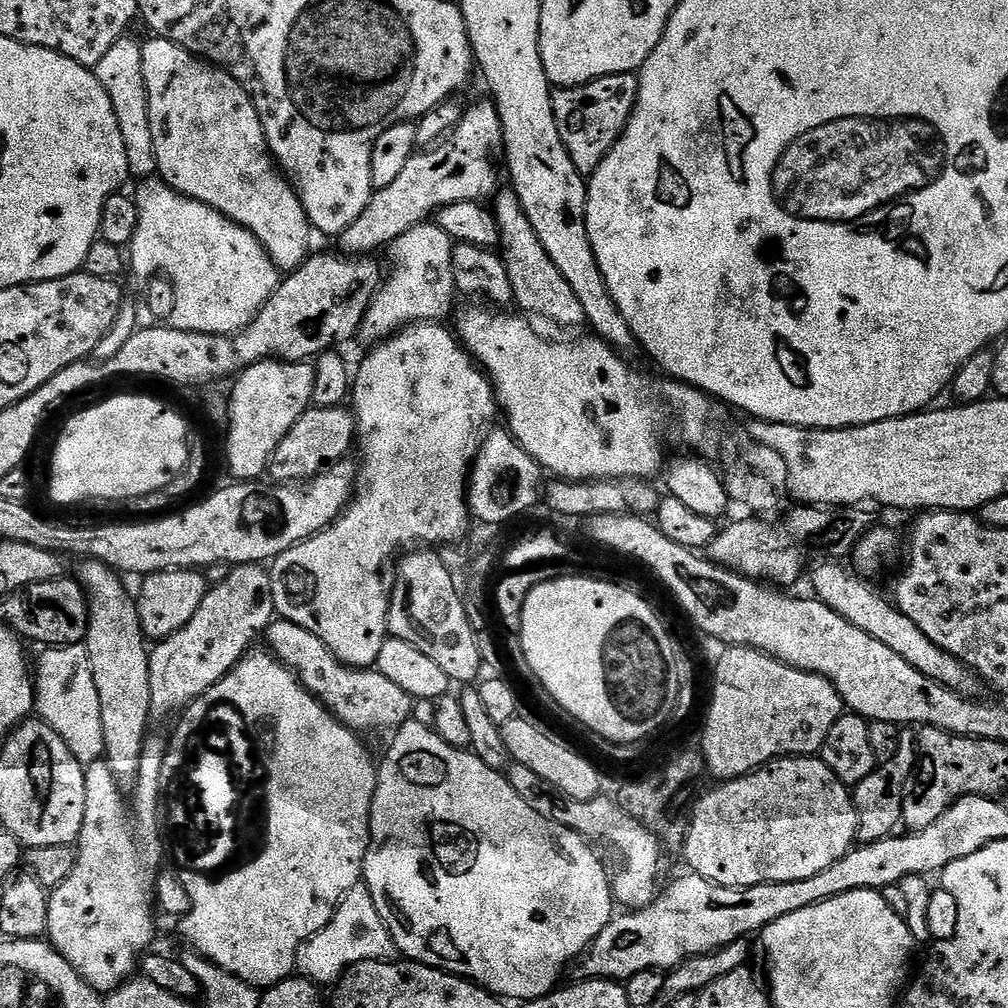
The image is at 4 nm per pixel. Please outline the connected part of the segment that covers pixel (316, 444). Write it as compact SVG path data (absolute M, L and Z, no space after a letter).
M309 406L302 418L294 422L290 434L278 442L278 450L274 450L270 465L271 479L276 482L307 482L313 476L319 476L325 468L345 459L349 455L348 451L354 448L356 439L356 418L347 407Z

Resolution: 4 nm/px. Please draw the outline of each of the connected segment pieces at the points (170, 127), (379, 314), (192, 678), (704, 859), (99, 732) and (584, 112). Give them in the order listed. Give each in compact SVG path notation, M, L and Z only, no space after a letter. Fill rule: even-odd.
M148 39L152 40L143 41L142 44L142 74L146 78L146 94L150 102L150 134L154 138L156 171L159 179L164 180L183 196L194 198L214 210L218 210L223 216L233 220L235 224L241 224L244 228L249 228L258 238L258 242L262 242L262 246L268 252L268 257L275 262L277 268L281 270L295 270L299 268L310 255L308 247L312 244L314 229L308 222L308 211L302 206L295 187L278 171L278 165L266 142L266 134L262 130L260 115L254 106L254 102L248 97L248 91L229 72L225 72L223 68L218 68L214 64L209 64L208 61L200 59L199 56L195 56L193 52L188 52L182 46L178 46L169 40Z
M425 222L406 230L390 245L392 273L380 285L380 291L372 299L358 336L375 346L391 340L397 332L425 322L444 322L453 315L452 303L458 300L454 282L452 250L454 242L435 222Z
M258 564L233 567L225 580L209 587L194 618L190 618L182 630L170 634L151 649L148 657L150 706L155 719L175 717L193 700L209 692L244 659L255 645L252 643L267 633L269 624L277 615L268 573L267 567Z
M789 756L773 760L771 764L765 764L764 767L749 772L747 776L739 776L737 780L725 780L715 786L717 788L710 789L700 801L697 799L691 805L688 837L684 840L682 855L688 859L688 864L692 867L689 869L695 875L706 878L718 886L749 888L750 886L769 884L770 882L798 882L798 878L810 878L814 874L822 874L822 870L826 870L826 866L834 866L834 862L838 862L857 843L859 818L855 810L853 793L850 791L849 785L843 784L818 758Z
M67 644L64 648L45 647L40 661L34 664L34 687L39 719L49 724L70 746L70 754L85 766L104 756L102 702L98 702L98 686L94 686L94 670L90 666L84 644Z
M623 72L591 80L589 84L579 84L577 88L556 88L553 91L552 105L554 118L558 122L558 134L562 134L562 142L580 173L592 173L602 158L606 158L614 142L618 142L632 117L639 89L639 75Z

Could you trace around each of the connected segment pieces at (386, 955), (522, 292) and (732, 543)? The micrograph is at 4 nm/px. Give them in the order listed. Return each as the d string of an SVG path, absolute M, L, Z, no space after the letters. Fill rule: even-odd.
M364 883L354 886L338 906L334 918L318 934L311 937L299 947L296 955L297 973L305 980L317 986L335 983L349 968L367 960L390 960L397 955L396 944L392 941L374 898Z
M501 191L495 197L494 211L500 227L502 255L508 266L510 286L514 286L512 299L515 307L520 307L521 309L517 309L529 317L541 316L542 319L549 320L552 324L561 324L564 328L583 325L585 318L582 302L578 302L574 290L570 290L570 282L562 278L562 270L558 270L554 262L550 262L550 254L546 254L542 242L538 242L538 234L534 234L534 226L530 224L530 218L524 212L515 191Z
M804 512L794 513L781 524L764 520L768 518L752 519L756 520L736 520L725 528L723 525L708 543L707 559L720 568L729 568L740 576L747 576L749 580L769 582L774 586L798 583L808 564L808 547L812 544L812 535L820 528L819 522Z

